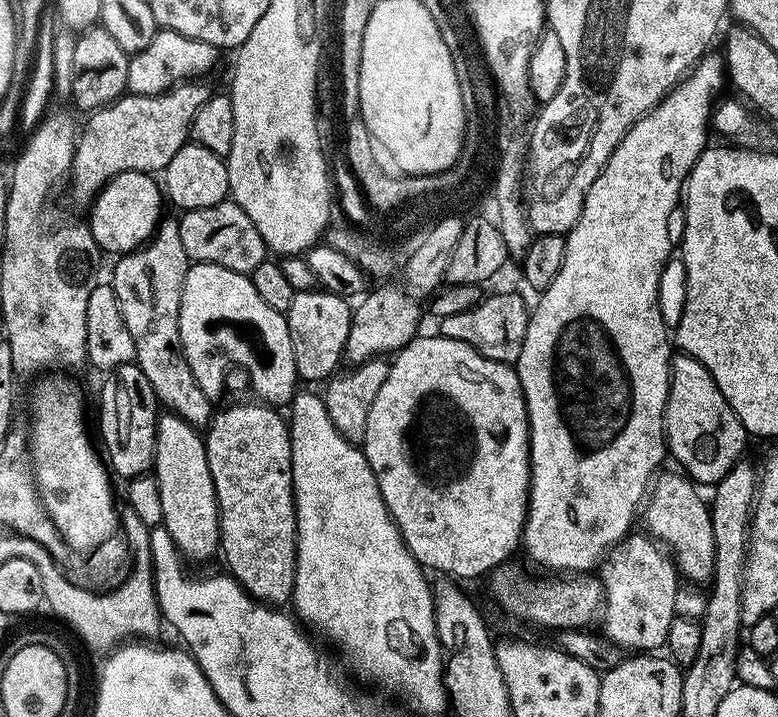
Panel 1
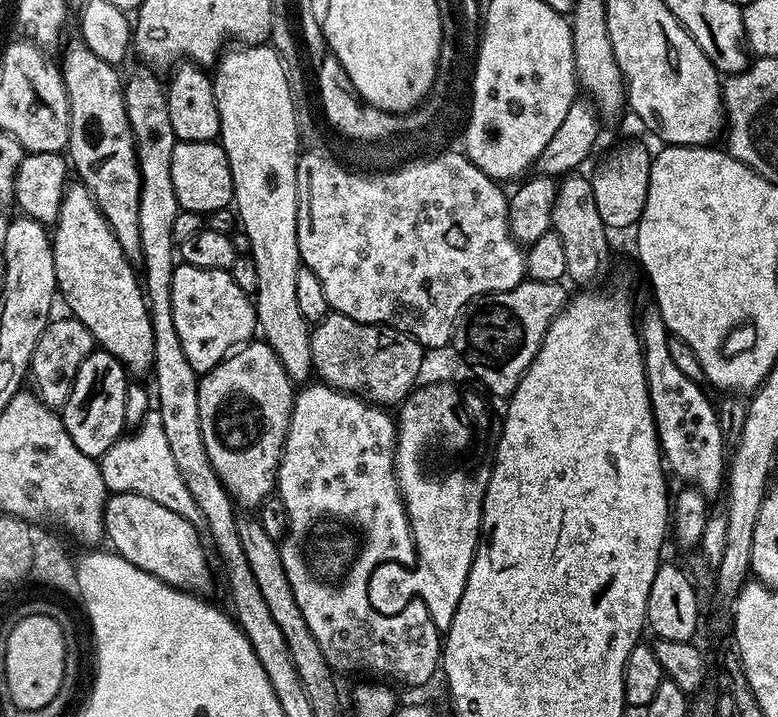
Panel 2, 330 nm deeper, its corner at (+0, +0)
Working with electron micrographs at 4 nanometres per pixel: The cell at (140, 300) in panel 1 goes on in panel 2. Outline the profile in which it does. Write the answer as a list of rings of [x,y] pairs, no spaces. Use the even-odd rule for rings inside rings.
[[[73,38],[68,45],[65,43],[64,48],[64,61],[59,61],[58,67],[61,76],[64,77],[64,89],[68,95],[68,147],[66,149],[67,159],[70,161],[71,167],[78,175],[79,183],[83,184],[88,189],[89,194],[95,198],[96,205],[100,207],[100,212],[106,218],[106,222],[110,226],[110,230],[114,230],[114,238],[118,238],[118,246],[122,246],[125,256],[132,258],[140,251],[140,164],[136,160],[136,143],[132,137],[130,130],[130,122],[126,114],[126,98],[124,97],[125,81],[120,80],[117,65],[106,62],[102,58],[98,58],[98,54],[94,54],[94,50],[90,50],[90,46],[86,46],[83,40]]]

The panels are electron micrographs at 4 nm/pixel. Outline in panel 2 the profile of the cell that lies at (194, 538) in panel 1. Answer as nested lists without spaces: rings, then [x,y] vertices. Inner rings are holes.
[[[72,182],[67,185],[51,238],[56,286],[62,293],[62,300],[64,296],[69,310],[72,311],[69,313],[78,322],[86,325],[93,341],[103,351],[117,356],[133,377],[144,378],[140,376],[146,375],[147,372],[149,375],[153,371],[154,330],[145,289],[138,279],[137,269],[136,272],[132,269],[133,261],[125,256],[122,246],[118,246],[118,238],[114,238],[114,230],[110,230],[106,218],[100,212],[100,207],[96,205],[95,198],[89,194],[83,184]]]

